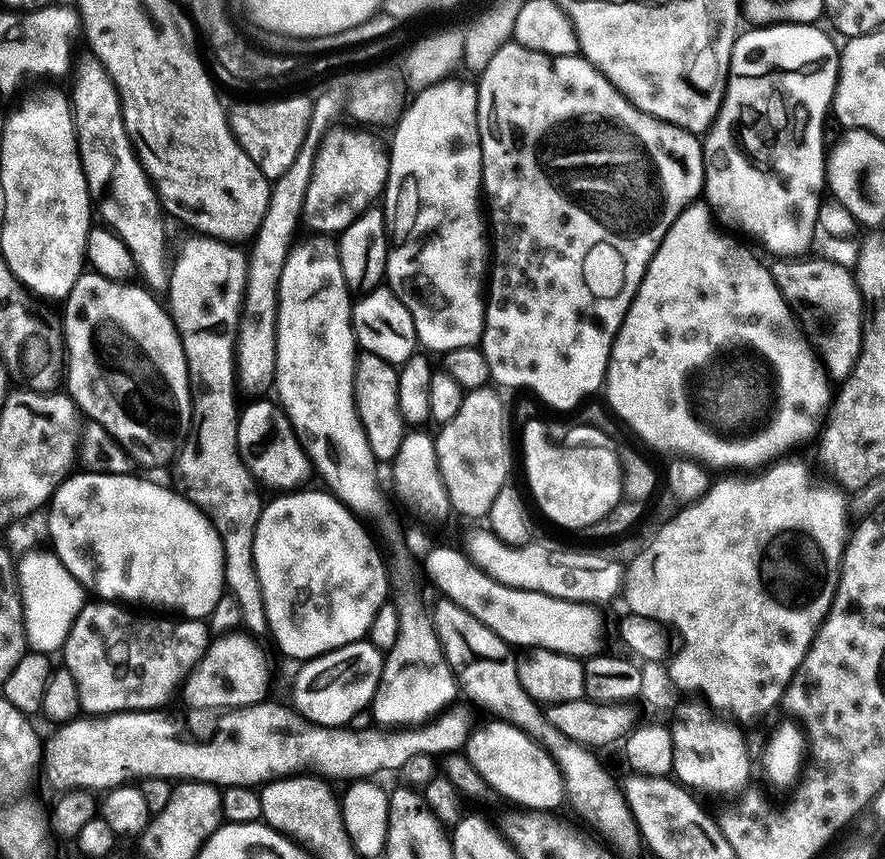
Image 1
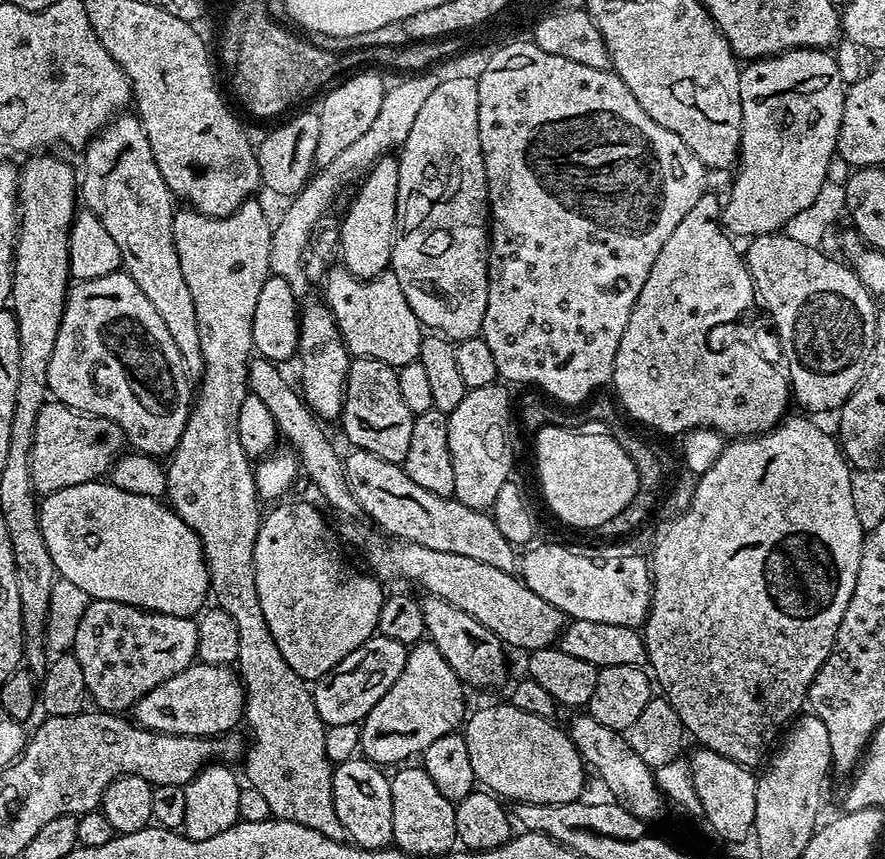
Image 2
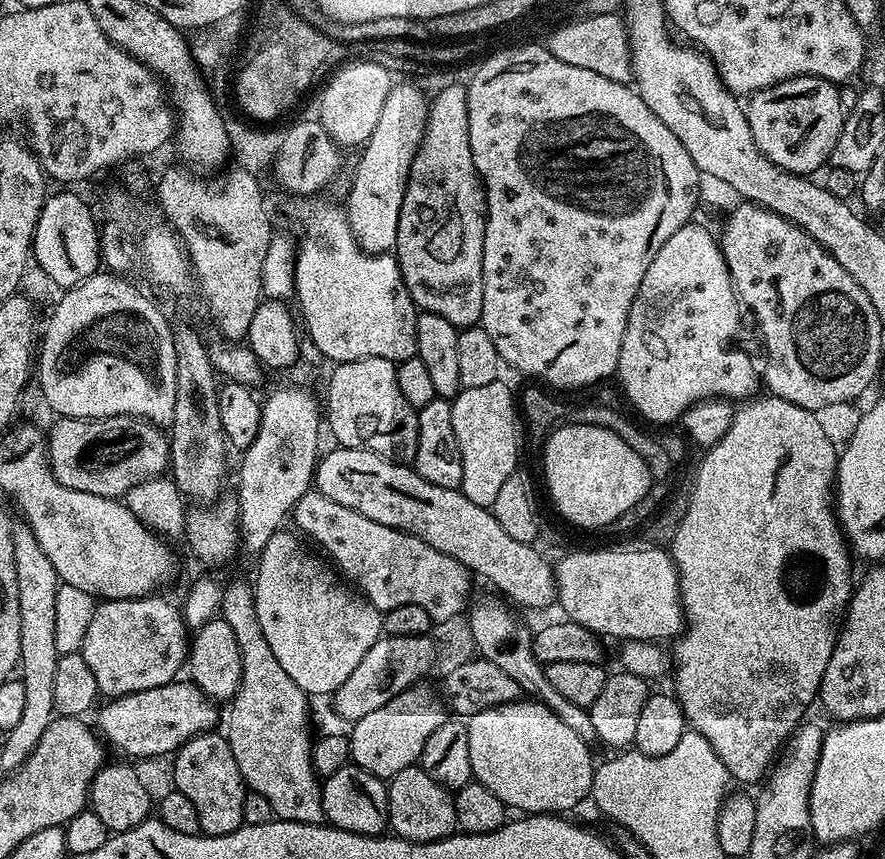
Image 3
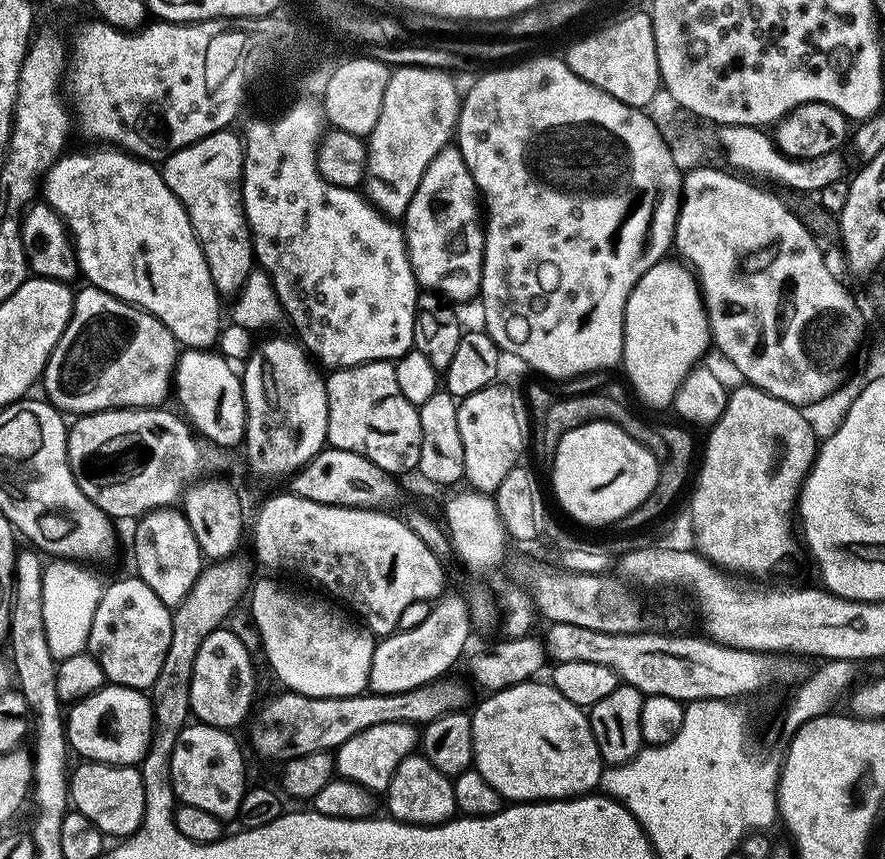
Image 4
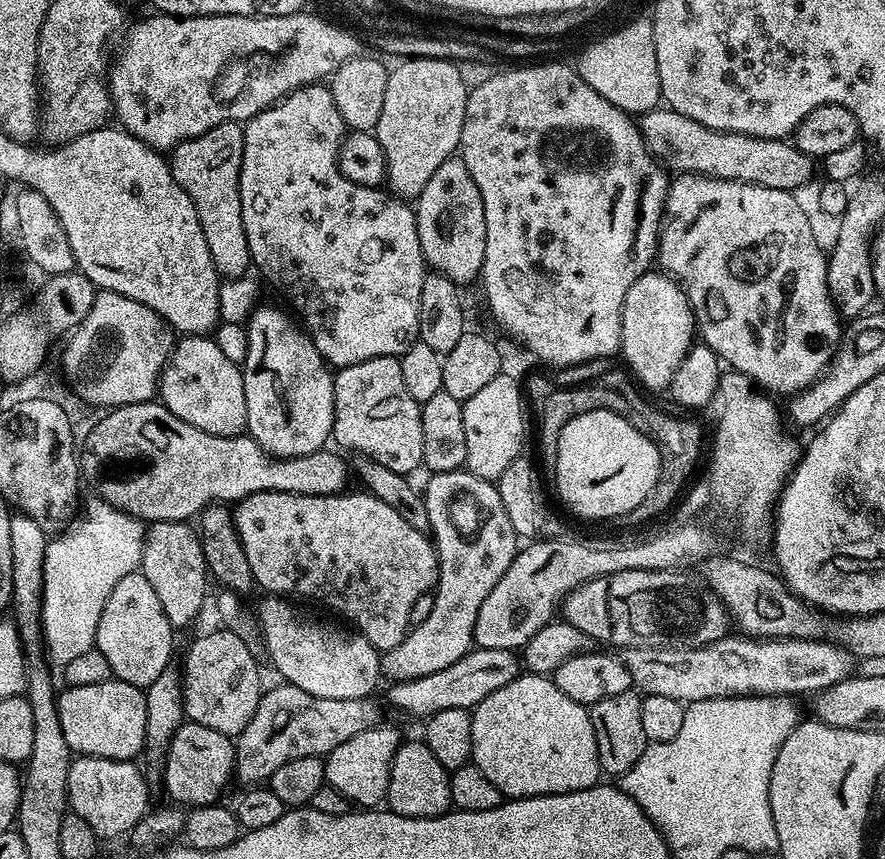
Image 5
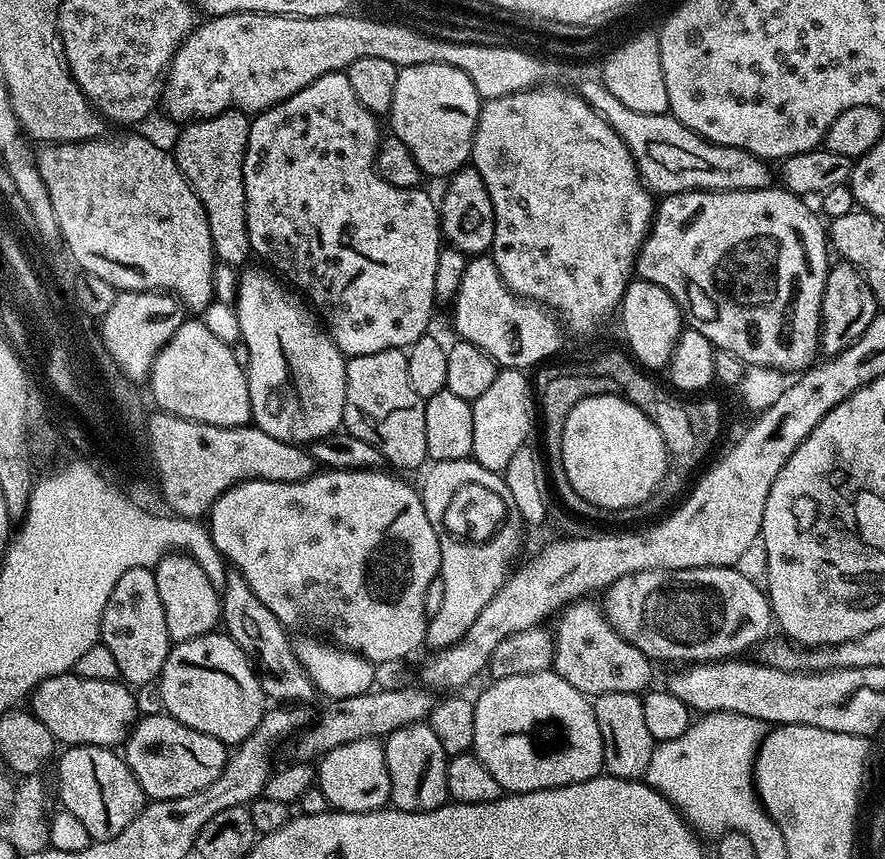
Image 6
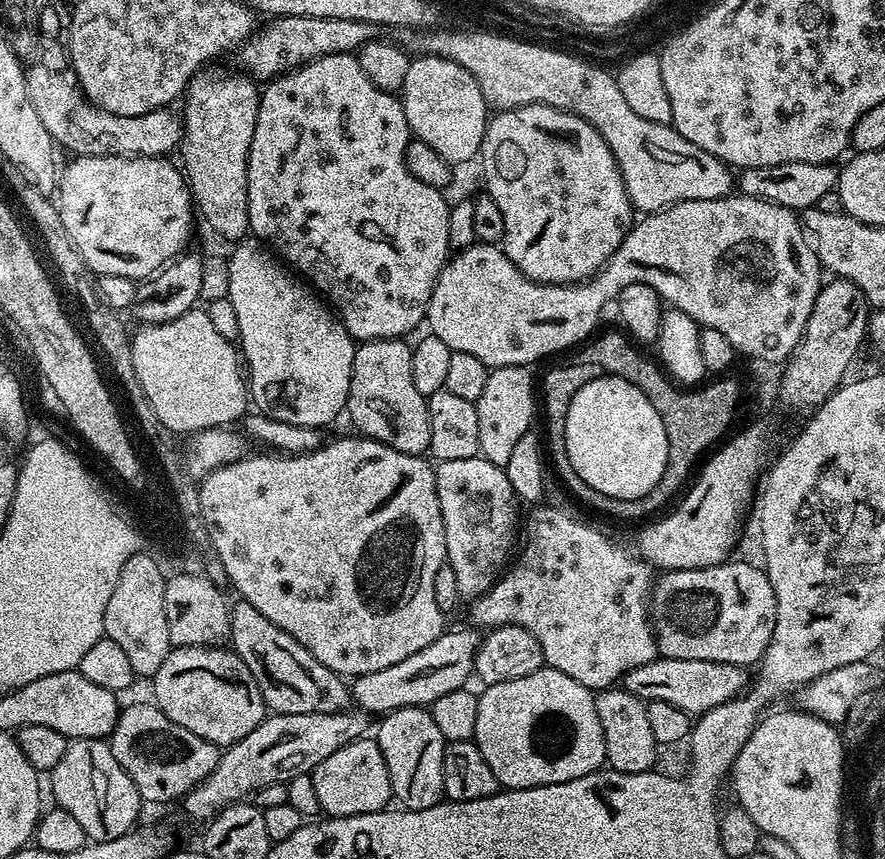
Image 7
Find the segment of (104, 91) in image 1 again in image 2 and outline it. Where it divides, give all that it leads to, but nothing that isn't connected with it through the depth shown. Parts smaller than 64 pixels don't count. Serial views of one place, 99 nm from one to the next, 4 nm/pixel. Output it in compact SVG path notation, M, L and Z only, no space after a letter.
M120 114L115 117L103 130L96 133L91 140L88 141L86 147L83 149L84 155L84 176L82 172L82 179L78 184L78 192L82 197L82 204L89 212L93 212L98 218L98 222L102 226L106 226L106 234L110 234L110 238L114 238L114 242L120 247L120 262L123 271L128 273L128 276L138 286L138 290L142 290L142 294L146 294L146 298L150 298L150 306L154 306L154 310L158 310L158 318L162 318L162 322L166 322L166 330L170 330L170 338L174 338L174 346L178 346L180 357L184 363L185 373L189 377L199 377L200 373L204 370L204 359L200 350L200 343L198 342L198 328L197 318L194 314L194 302L190 298L190 294L186 290L186 282L182 278L182 266L178 262L178 254L174 246L174 234L172 233L172 217L174 215L174 194L169 191L166 182L162 178L158 166L154 162L154 156L150 150L150 144L146 138L146 134L142 130L139 119L135 115Z

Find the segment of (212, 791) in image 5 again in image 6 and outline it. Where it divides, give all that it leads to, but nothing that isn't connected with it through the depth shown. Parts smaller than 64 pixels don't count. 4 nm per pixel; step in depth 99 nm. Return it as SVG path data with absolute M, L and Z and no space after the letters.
M141 715L122 745L123 758L138 786L142 786L149 801L186 798L186 794L206 790L222 774L229 749L218 738L210 738L210 734L202 734L170 715L159 715Z

